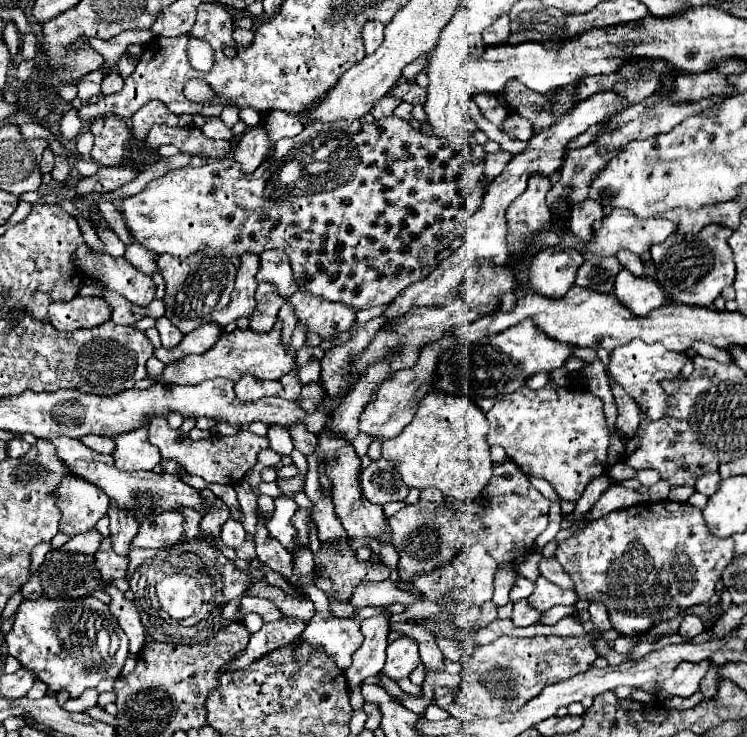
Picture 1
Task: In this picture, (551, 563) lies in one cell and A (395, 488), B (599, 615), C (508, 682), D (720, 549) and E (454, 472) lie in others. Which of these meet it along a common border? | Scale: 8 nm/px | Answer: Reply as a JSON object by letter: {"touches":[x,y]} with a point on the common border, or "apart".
{"A":"apart","B":"apart","C":"apart","D":{"touches":[564,571]},"E":"apart"}

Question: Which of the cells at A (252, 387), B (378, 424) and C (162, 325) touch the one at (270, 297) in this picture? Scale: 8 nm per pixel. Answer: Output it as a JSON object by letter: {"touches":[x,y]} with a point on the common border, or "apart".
{"A":"apart","B":"apart","C":"apart"}

